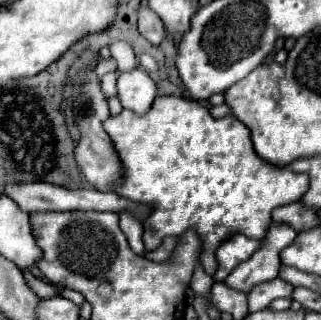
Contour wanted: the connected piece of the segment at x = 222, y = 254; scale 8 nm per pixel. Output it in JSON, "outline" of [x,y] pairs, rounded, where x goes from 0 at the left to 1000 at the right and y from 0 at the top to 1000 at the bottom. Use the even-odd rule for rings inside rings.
{"outline":[[[757,731],[720,738],[670,788],[682,831],[676,831],[676,850],[670,850],[664,869],[670,875],[701,875],[726,850],[726,838],[738,838],[751,819],[763,819],[763,813],[776,813],[788,800],[788,788],[807,775],[807,763],[813,756],[782,750],[782,744],[757,738]]]}

